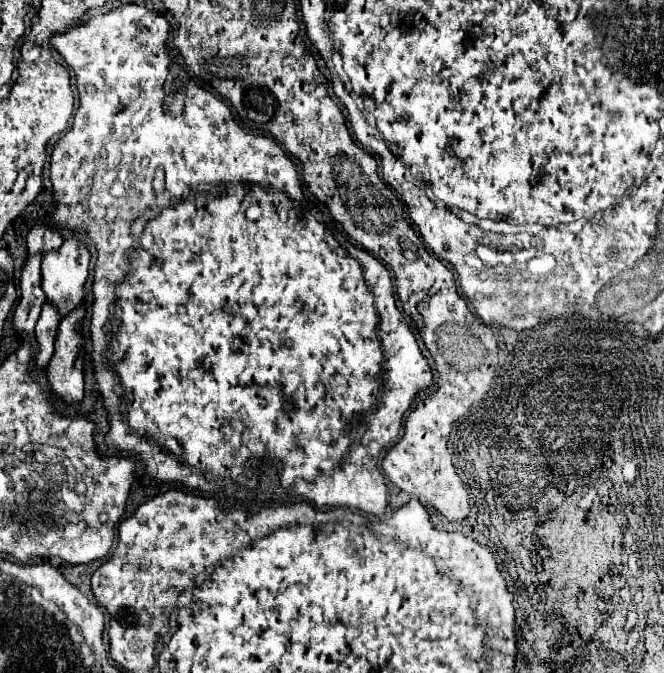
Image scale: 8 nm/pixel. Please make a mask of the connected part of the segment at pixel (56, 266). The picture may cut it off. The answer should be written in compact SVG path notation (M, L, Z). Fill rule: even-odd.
M67 238L57 252L45 254L41 262L41 272L43 272L41 286L47 296L47 304L51 304L61 318L65 318L69 312L79 308L83 302L83 286L89 276L89 260L91 254L85 248L85 244L79 242L77 238Z

